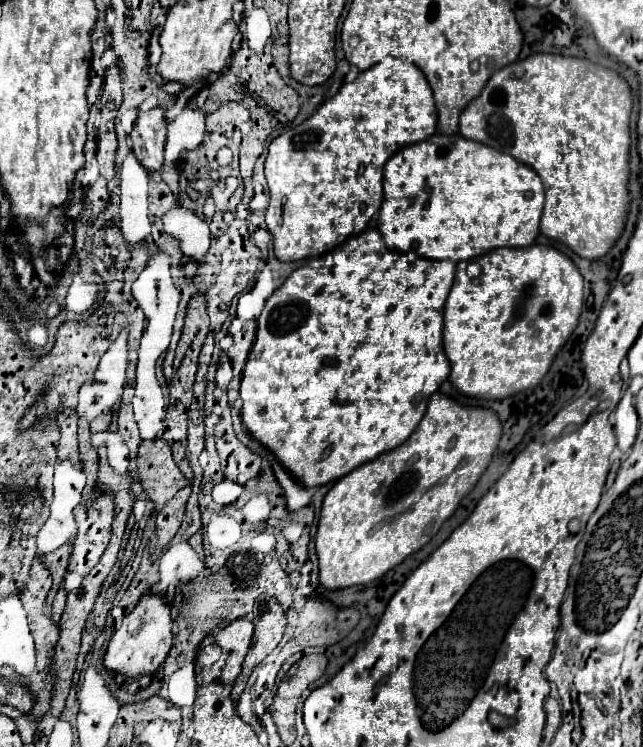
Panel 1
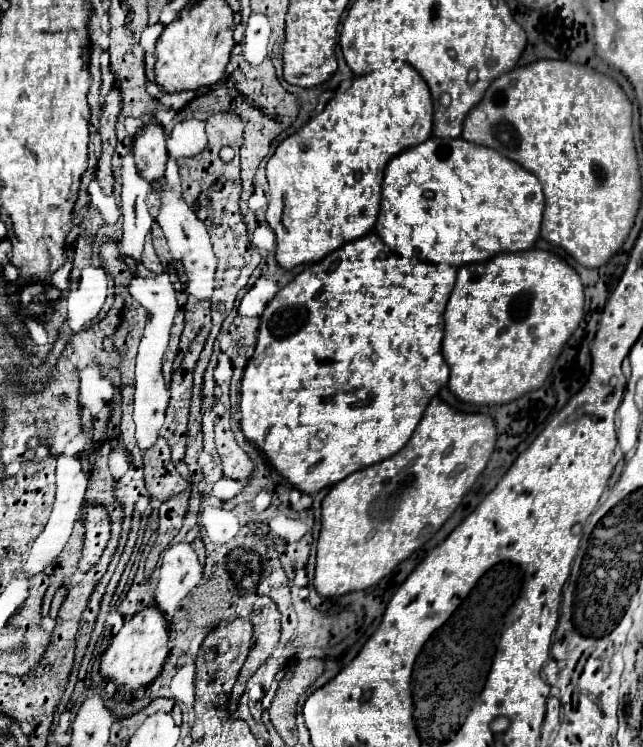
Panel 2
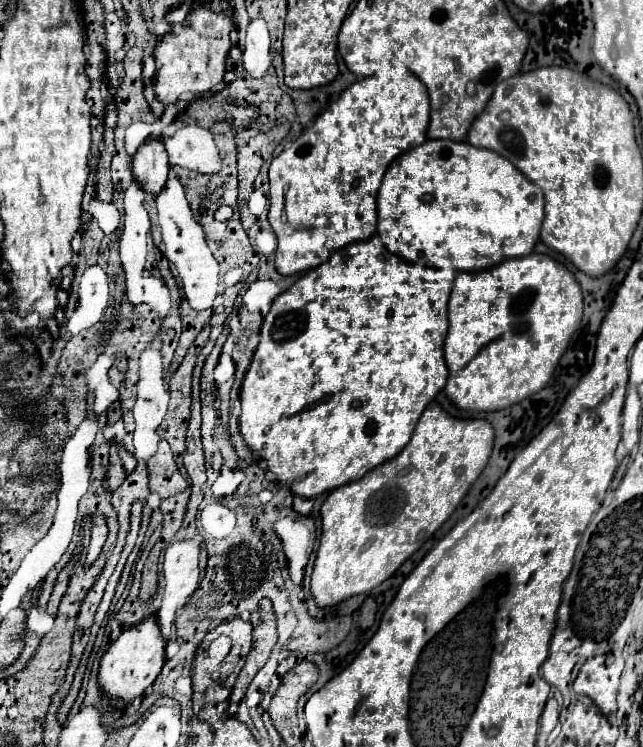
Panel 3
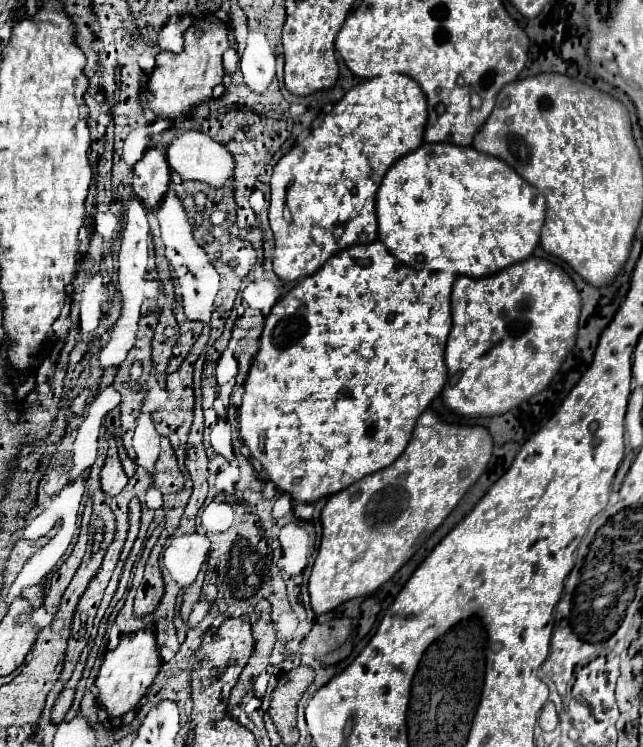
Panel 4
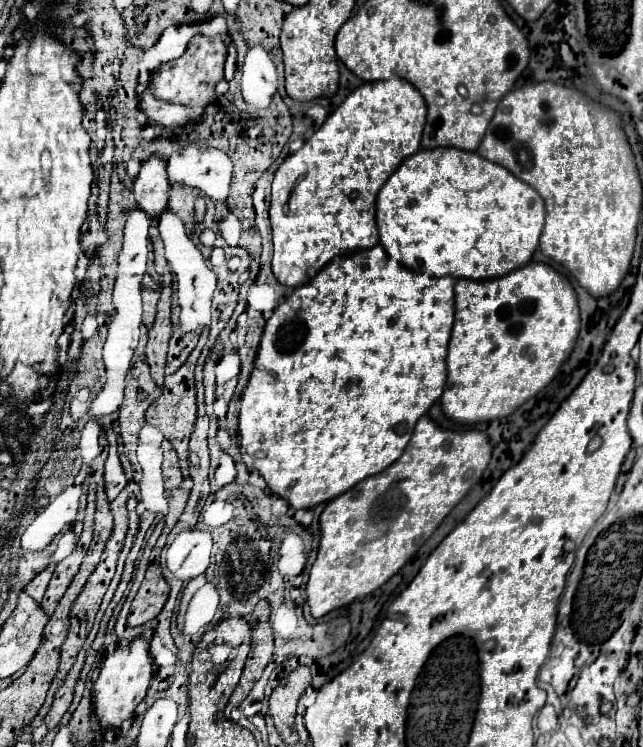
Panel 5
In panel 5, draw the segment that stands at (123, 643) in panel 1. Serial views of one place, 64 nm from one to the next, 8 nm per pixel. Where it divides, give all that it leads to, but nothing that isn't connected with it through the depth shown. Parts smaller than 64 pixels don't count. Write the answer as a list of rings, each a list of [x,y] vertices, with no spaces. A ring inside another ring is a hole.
[[[144,636],[134,638],[130,644],[114,650],[102,662],[98,680],[94,682],[94,714],[100,728],[120,728],[120,724],[134,716],[136,706],[144,700],[150,680],[154,676],[154,660],[150,656],[150,640]]]

